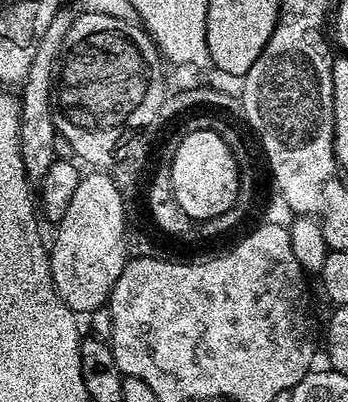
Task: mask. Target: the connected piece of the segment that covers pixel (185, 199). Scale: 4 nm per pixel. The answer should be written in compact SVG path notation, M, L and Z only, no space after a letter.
M215 131L191 132L183 136L173 149L171 184L175 188L175 200L179 200L190 220L199 222L213 216L223 216L223 212L237 203L240 176L235 156Z

